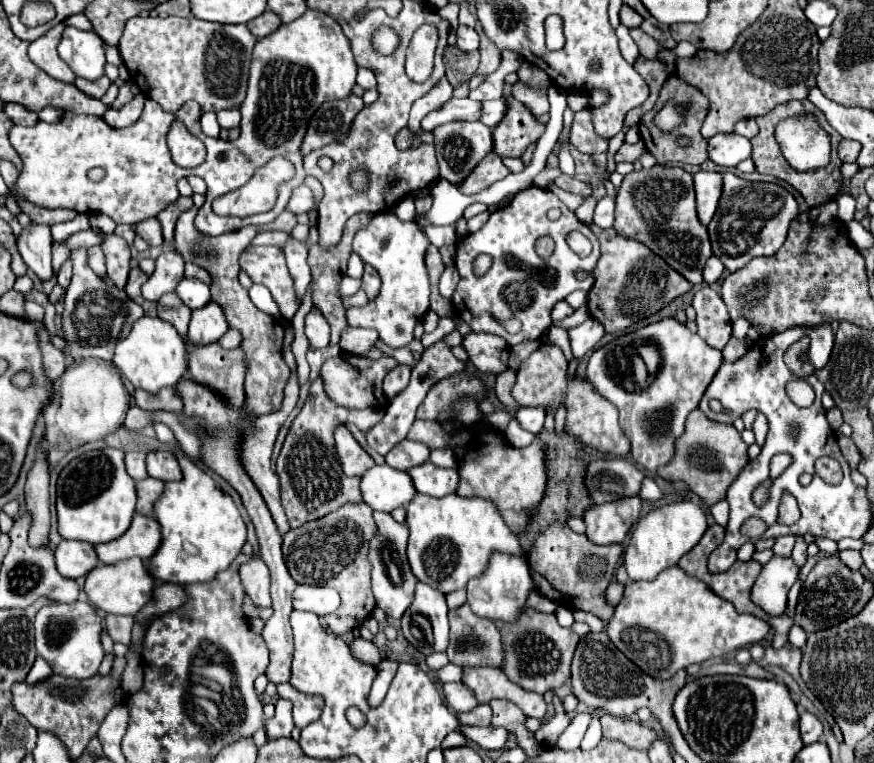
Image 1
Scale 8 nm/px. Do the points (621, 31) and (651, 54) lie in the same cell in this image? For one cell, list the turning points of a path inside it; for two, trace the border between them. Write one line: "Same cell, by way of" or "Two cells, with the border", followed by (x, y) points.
Two cells, with the border (629, 28), (629, 34), (631, 34), (631, 38), (633, 38), (635, 44), (637, 44), (637, 46), (639, 47), (639, 52), (641, 53), (640, 57)

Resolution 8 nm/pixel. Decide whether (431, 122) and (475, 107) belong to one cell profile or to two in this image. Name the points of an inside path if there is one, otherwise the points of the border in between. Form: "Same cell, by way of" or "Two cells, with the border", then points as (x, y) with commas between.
Same cell, by way of (454, 110)

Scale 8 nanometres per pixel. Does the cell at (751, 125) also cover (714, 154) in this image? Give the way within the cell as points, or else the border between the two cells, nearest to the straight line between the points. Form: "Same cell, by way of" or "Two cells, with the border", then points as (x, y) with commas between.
Two cells, with the border (734, 131), (750, 139)

